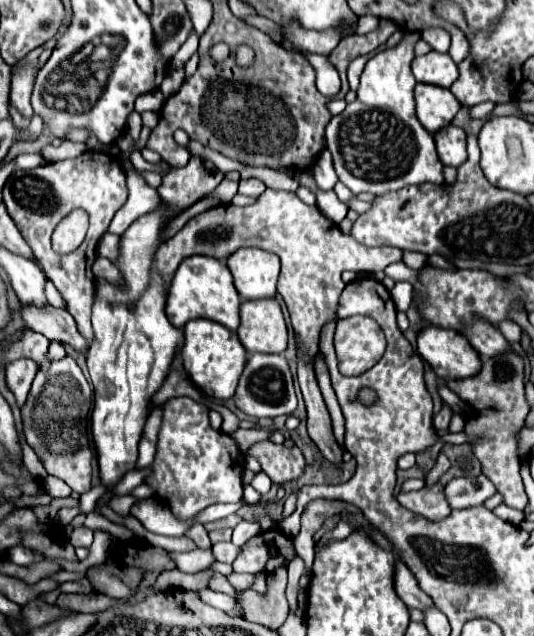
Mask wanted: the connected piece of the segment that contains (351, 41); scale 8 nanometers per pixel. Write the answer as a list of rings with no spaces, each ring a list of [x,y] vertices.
[[[381,20],[381,26],[379,30],[371,32],[371,34],[365,34],[365,36],[359,36],[359,34],[351,34],[347,38],[343,38],[337,48],[329,54],[329,60],[335,64],[335,68],[339,70],[339,76],[341,76],[341,92],[335,96],[335,98],[345,98],[347,90],[349,90],[349,84],[347,84],[347,76],[345,76],[345,70],[347,70],[347,62],[351,62],[351,56],[363,56],[363,54],[369,54],[373,52],[375,48],[379,48],[381,44],[387,42],[387,38],[397,30],[397,26],[391,22],[391,20]]]

